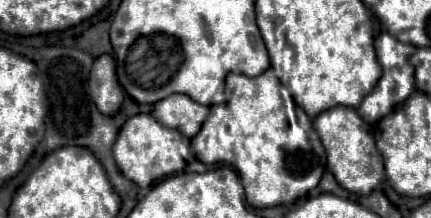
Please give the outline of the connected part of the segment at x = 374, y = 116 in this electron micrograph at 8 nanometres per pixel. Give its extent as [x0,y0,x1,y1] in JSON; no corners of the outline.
[357,32,415,124]

